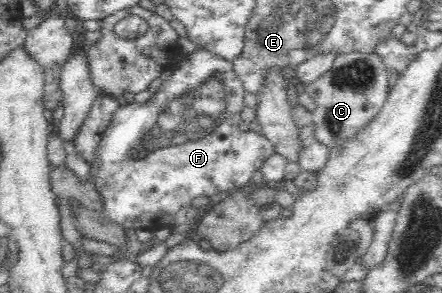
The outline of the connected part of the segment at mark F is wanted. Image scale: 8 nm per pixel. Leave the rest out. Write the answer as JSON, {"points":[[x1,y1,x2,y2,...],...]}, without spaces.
{"points":[[199,47,186,59,178,60,169,79,162,82,159,91,145,103,123,102,101,135,94,158,88,162,89,178,98,196,102,197,104,220,122,229,141,228,152,232,167,227,180,208,194,198,207,196,216,200,235,188,250,184,252,174,275,153,275,149,264,134,238,128,245,94,242,82,232,70,232,63]]}

